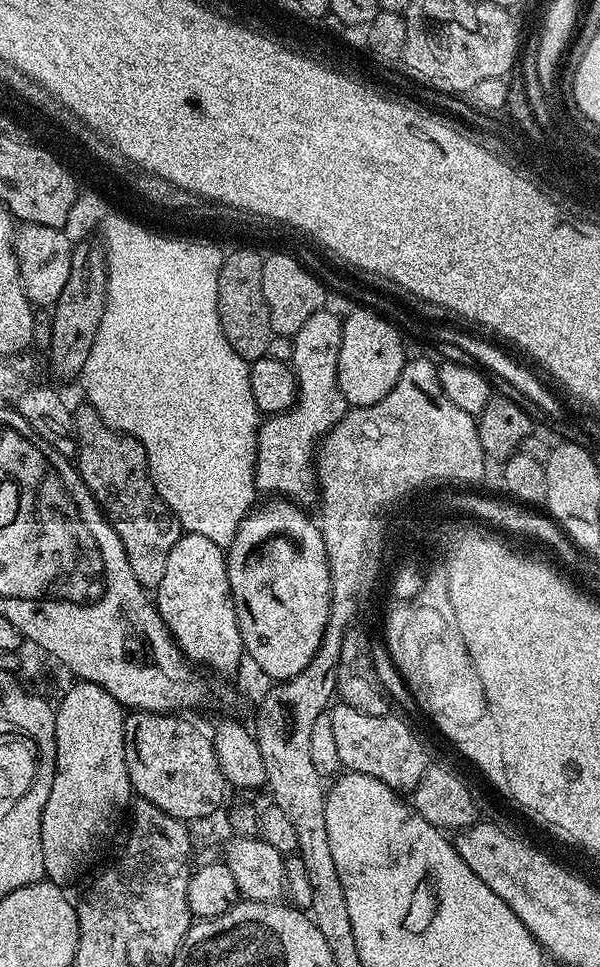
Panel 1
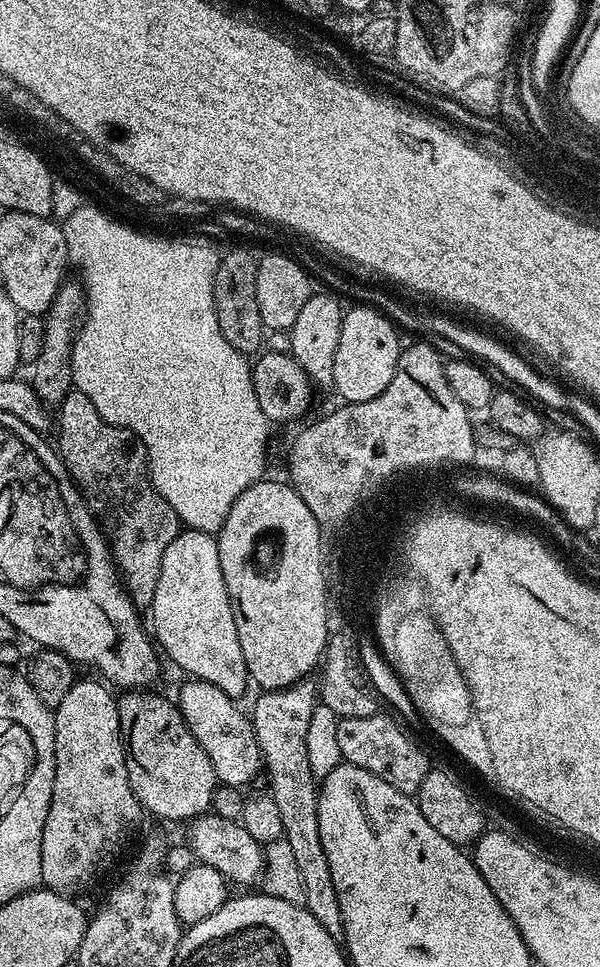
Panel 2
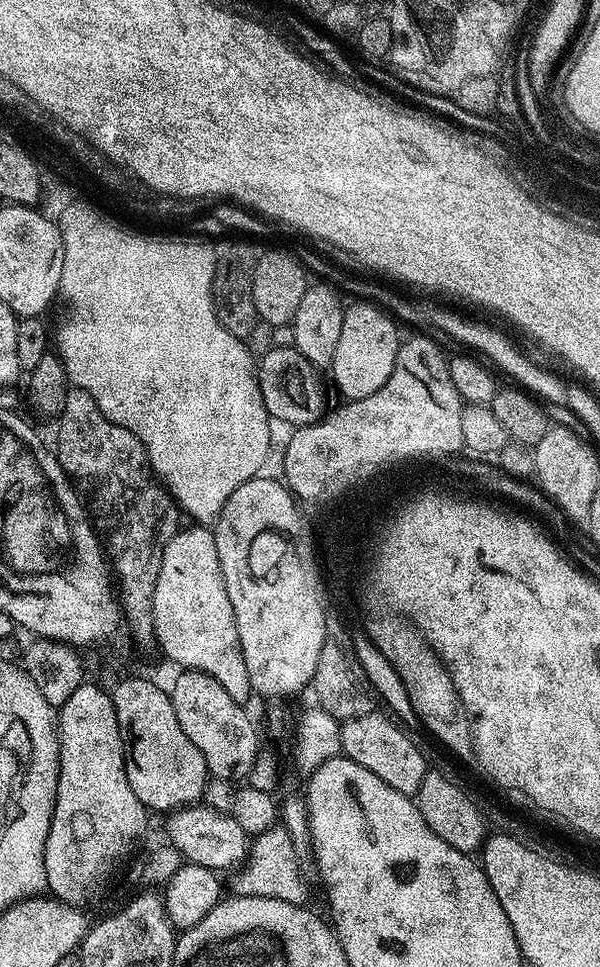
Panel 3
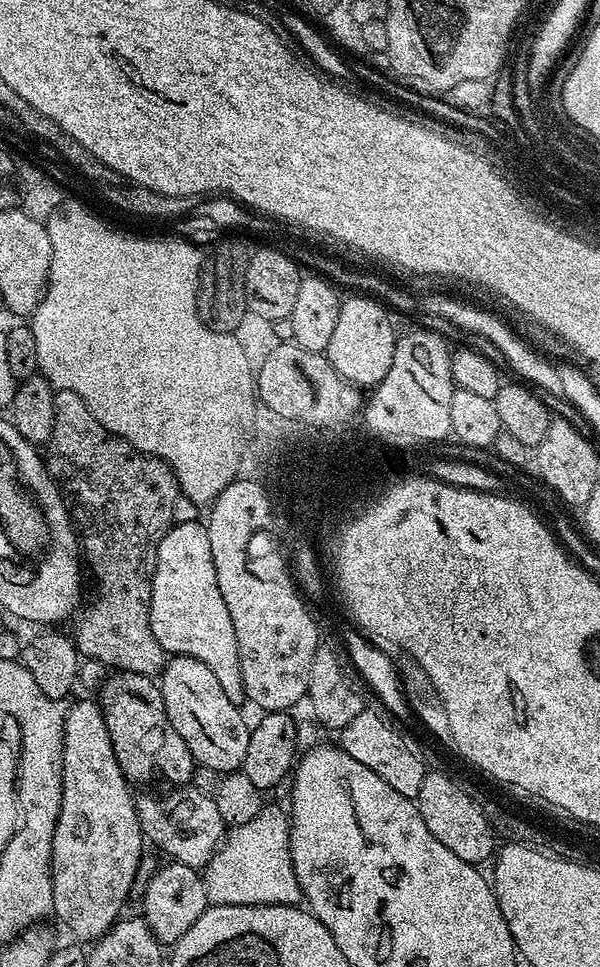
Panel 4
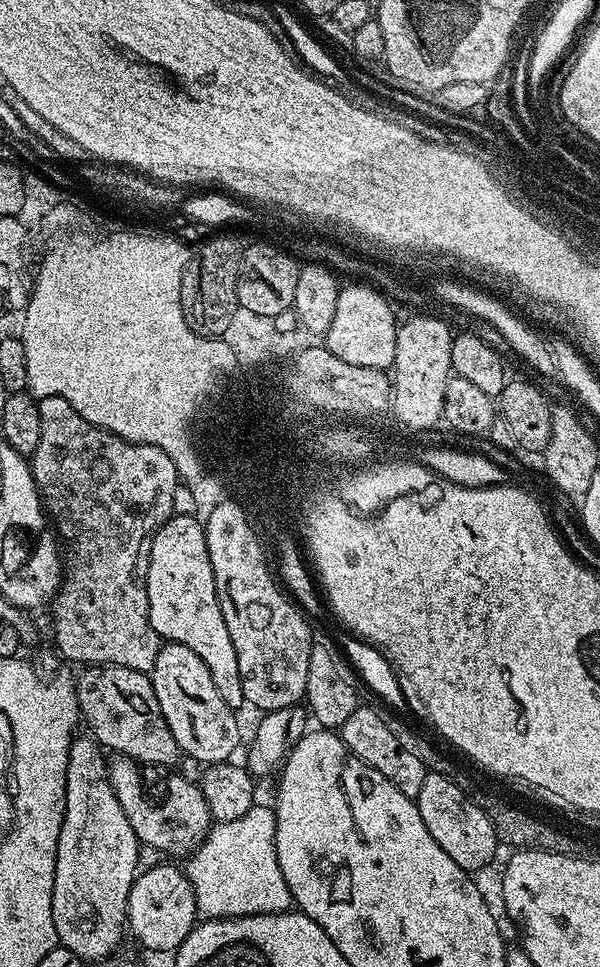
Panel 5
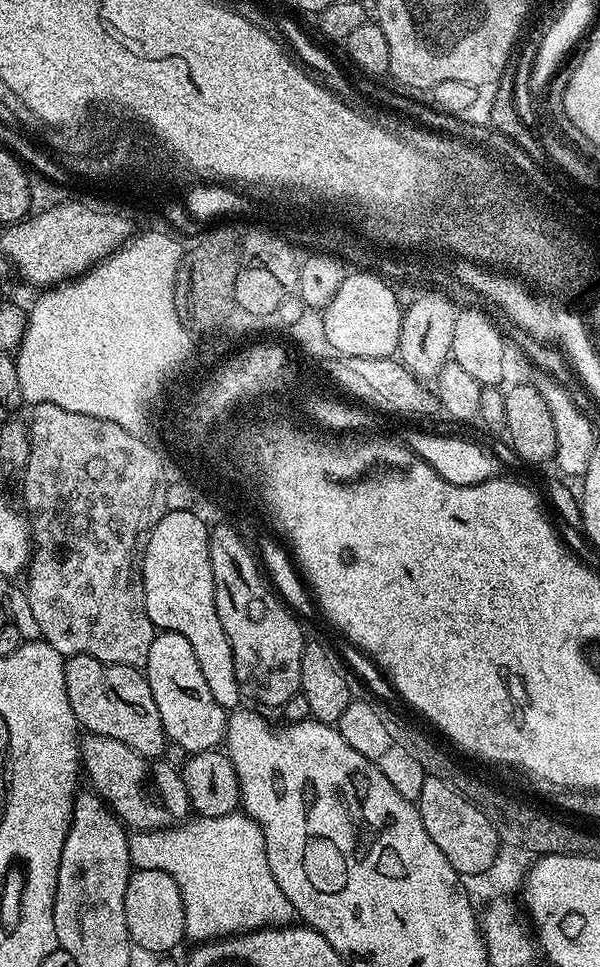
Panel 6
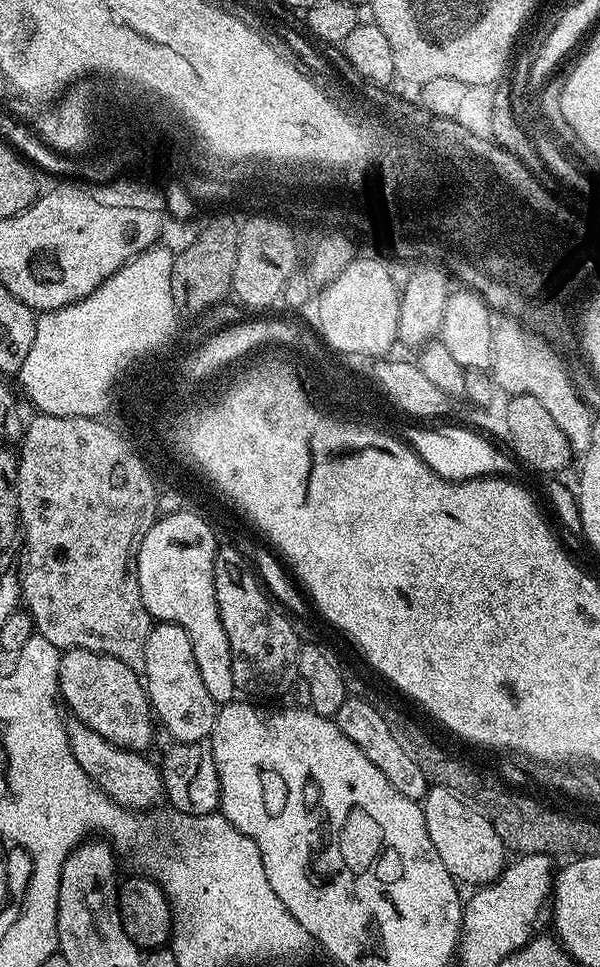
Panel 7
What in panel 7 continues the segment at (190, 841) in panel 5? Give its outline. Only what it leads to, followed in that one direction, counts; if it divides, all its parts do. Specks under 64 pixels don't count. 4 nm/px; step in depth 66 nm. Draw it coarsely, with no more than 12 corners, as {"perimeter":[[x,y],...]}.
{"perimeter":[[75,718],[74,762],[115,804],[152,810],[164,778],[147,755],[106,742]]}

